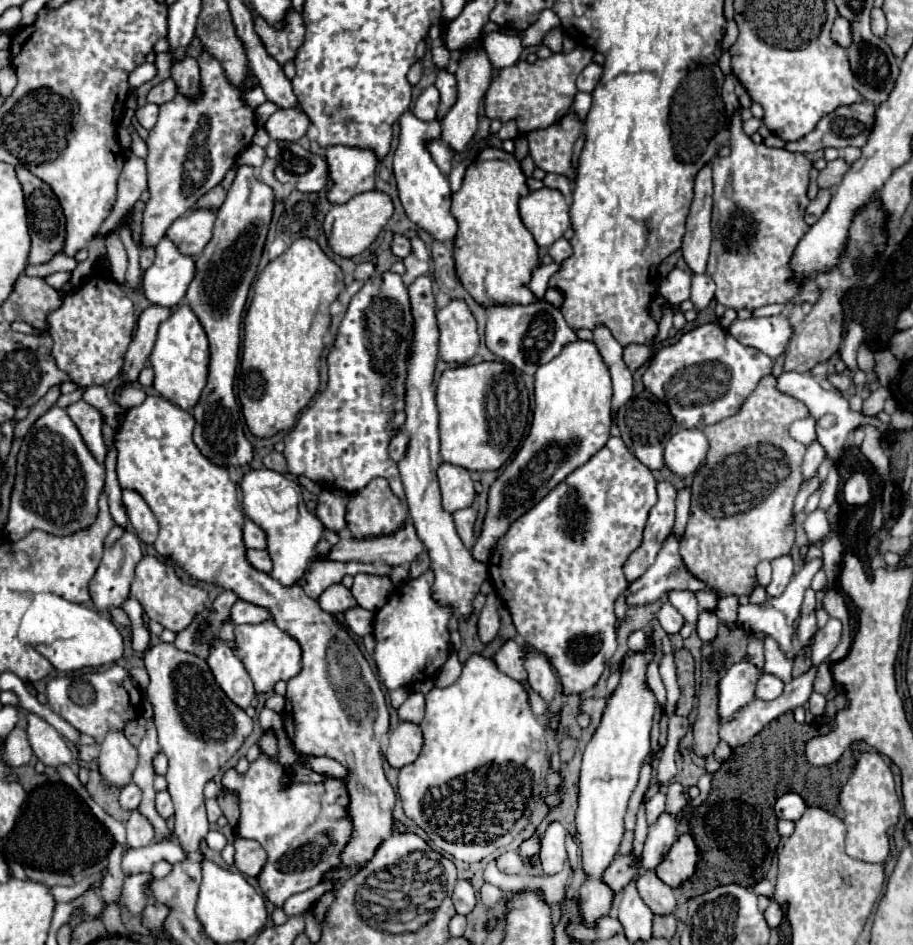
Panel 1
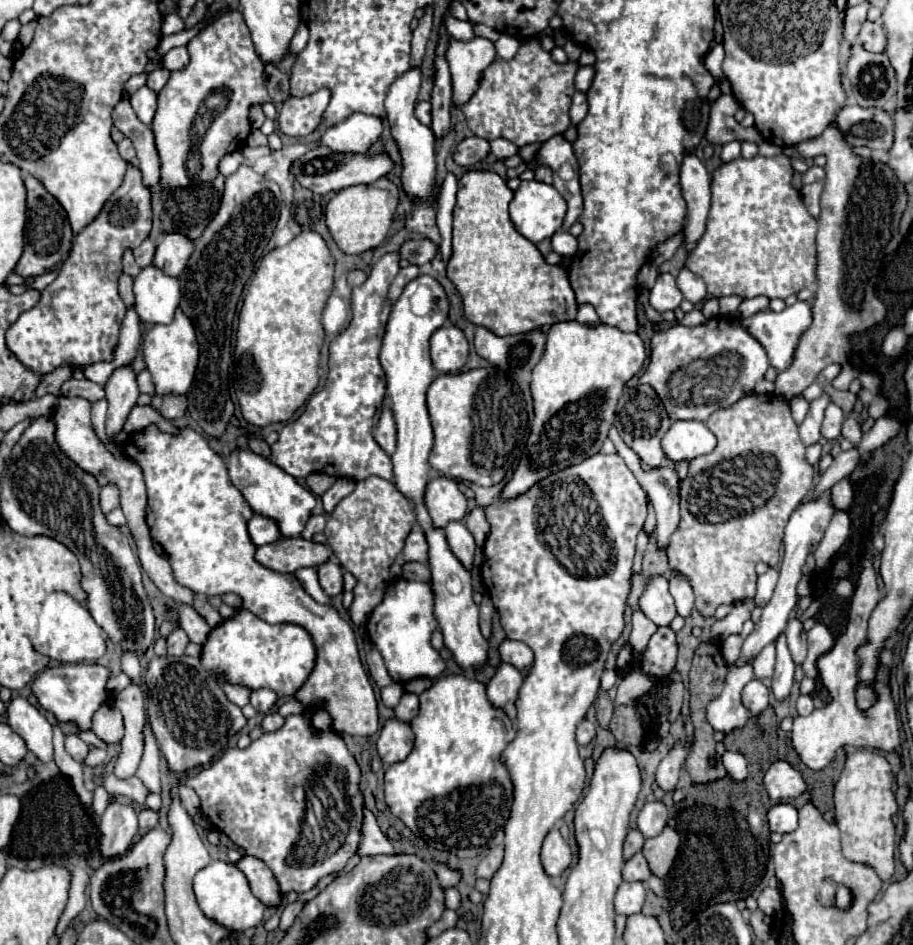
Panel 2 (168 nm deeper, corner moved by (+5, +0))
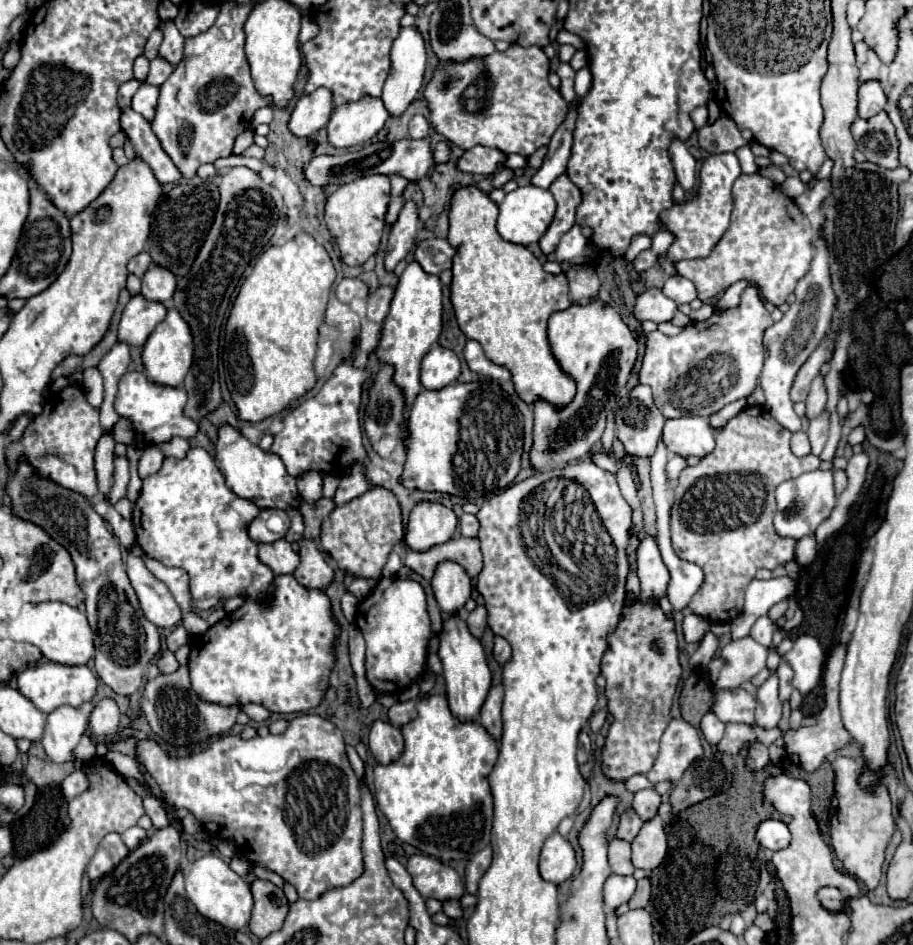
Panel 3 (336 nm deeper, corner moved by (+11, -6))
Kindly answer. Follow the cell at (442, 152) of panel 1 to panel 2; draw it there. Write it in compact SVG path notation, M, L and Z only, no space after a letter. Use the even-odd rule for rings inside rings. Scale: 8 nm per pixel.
M448 173L444 183L442 183L442 191L440 191L440 199L438 199L438 229L442 235L442 259L448 261L450 257L450 239L452 239L452 209L456 203L456 185L458 179L454 177L454 173Z

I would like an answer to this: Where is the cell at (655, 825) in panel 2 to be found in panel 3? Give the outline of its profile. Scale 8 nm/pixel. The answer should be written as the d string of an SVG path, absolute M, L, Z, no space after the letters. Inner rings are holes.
M648 787L648 789L642 789L634 795L634 803L632 807L636 809L636 813L642 817L642 819L652 819L656 813L658 813L658 807L660 807L660 795L656 793L654 787Z

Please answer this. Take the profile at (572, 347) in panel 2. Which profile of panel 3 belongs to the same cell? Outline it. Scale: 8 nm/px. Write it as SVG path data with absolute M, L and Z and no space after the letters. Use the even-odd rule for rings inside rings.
M598 295L586 305L570 303L568 309L552 313L548 321L548 339L560 367L576 381L578 393L562 411L542 401L534 403L534 445L530 463L536 471L544 471L550 463L564 467L568 461L582 457L602 437L606 415L616 405L616 395L628 381L638 349L620 313Z

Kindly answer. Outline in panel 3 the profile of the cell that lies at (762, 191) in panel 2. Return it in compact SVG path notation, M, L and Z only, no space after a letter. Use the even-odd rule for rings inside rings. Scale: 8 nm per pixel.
M740 175L732 189L734 211L730 227L722 241L712 249L706 259L678 261L676 269L682 277L690 279L698 289L698 299L706 301L716 297L732 283L746 279L760 289L760 295L774 303L782 305L786 297L794 291L798 279L802 279L812 261L812 225L804 217L796 203L786 197L776 183L754 175Z

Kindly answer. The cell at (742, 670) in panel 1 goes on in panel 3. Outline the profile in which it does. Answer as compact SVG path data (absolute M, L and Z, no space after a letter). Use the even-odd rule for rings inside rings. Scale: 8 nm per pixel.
M834 469L822 471L810 471L802 473L796 479L788 479L776 487L776 503L778 511L774 517L774 529L782 537L794 537L802 539L804 535L812 535L816 527L830 515L830 511L836 505L836 495L834 495Z

